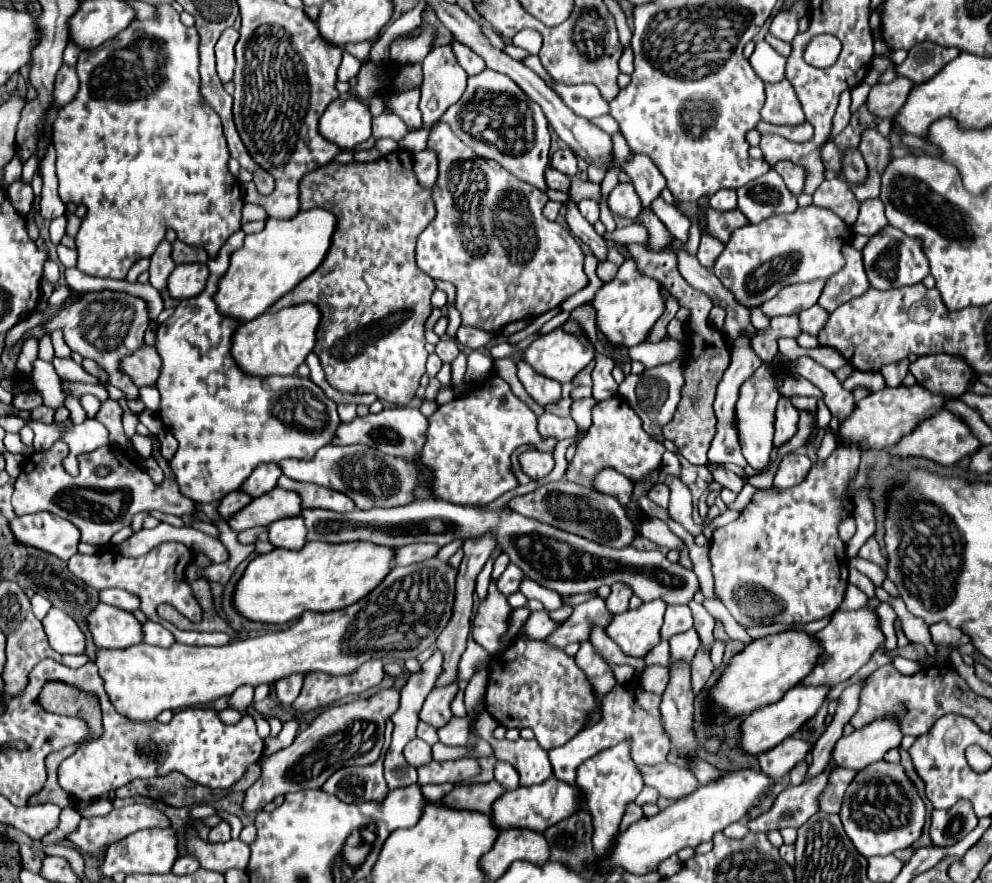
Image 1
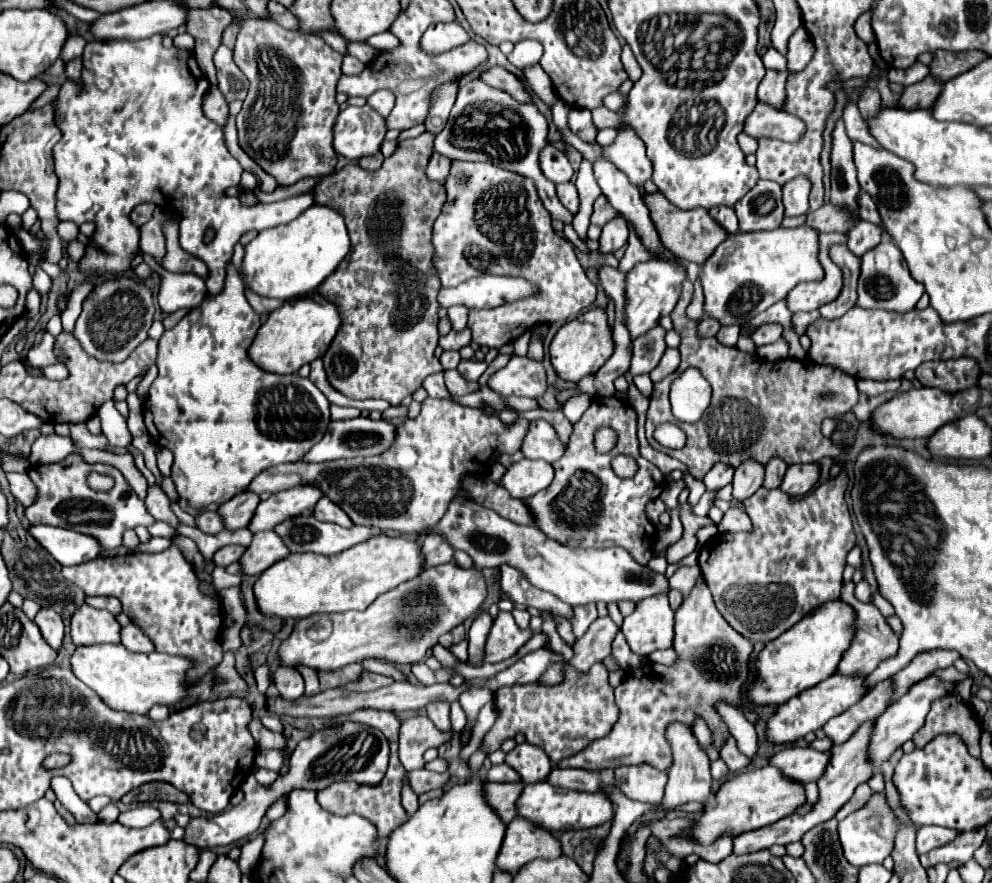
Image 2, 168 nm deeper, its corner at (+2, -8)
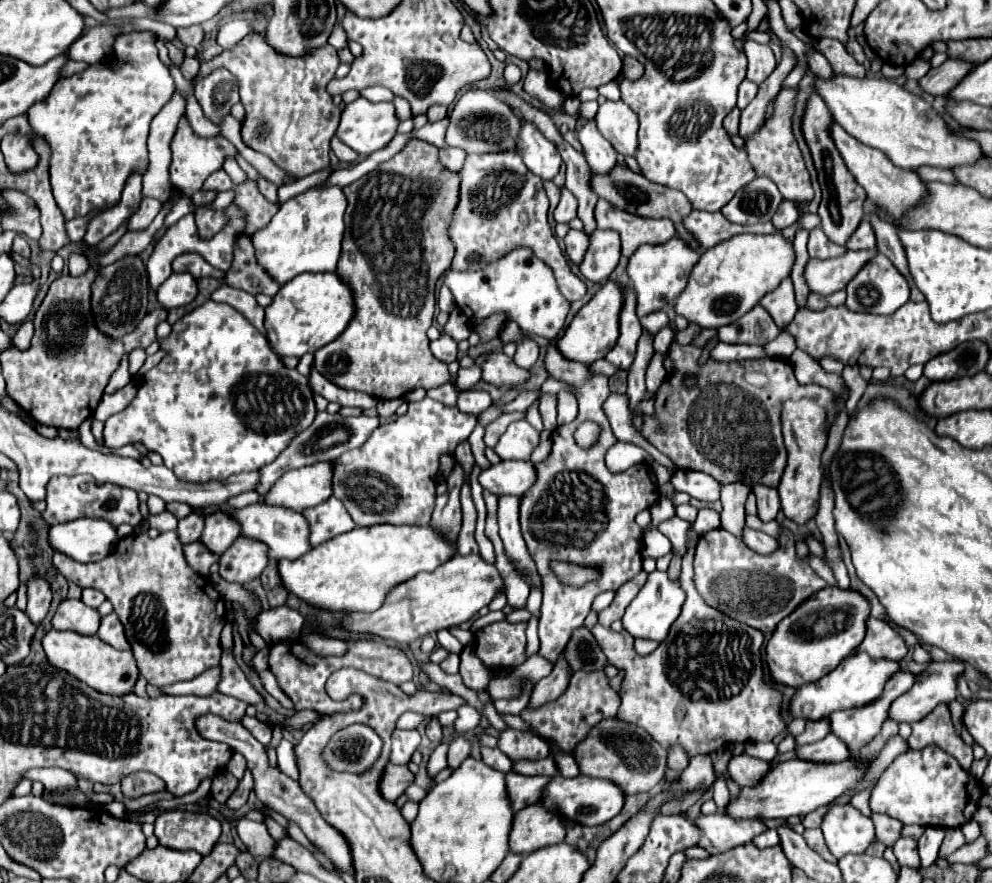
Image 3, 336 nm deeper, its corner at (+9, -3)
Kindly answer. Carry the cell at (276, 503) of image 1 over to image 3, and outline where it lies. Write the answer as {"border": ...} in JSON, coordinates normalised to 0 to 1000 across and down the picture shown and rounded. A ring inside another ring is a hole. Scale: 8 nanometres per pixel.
{"border":[[[334,523],[314,525],[295,535],[287,535],[283,544],[267,562],[269,571],[283,571],[303,580],[303,575],[320,573],[336,562]]]}

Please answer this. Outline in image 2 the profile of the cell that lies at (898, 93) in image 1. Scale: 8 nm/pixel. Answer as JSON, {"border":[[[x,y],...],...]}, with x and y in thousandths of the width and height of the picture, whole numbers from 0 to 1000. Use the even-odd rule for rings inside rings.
{"border":[[[933,87],[921,96],[911,99],[911,103],[905,112],[905,119],[909,123],[938,123],[942,112],[946,110],[948,101],[950,101],[948,92],[944,92],[942,87]]]}

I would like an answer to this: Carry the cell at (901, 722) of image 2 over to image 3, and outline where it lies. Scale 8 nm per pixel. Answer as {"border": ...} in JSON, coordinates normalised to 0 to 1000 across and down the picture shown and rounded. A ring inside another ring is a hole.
{"border":[[[953,747],[949,752],[939,750],[932,761],[924,763],[920,779],[900,795],[896,813],[920,820],[945,797],[961,795],[965,790],[965,768],[971,761],[973,752],[967,747]]]}

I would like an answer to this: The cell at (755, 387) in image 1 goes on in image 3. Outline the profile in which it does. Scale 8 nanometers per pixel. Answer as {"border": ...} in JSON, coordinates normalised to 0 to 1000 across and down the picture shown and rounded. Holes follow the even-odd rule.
{"border":[[[731,548],[727,553],[727,598],[737,602],[743,609],[749,609],[749,598],[751,598],[751,566],[753,559],[757,557],[755,550],[751,548]]]}

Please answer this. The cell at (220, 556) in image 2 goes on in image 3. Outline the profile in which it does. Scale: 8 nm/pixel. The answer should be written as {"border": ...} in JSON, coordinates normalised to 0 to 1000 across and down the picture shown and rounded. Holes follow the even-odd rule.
{"border":[[[195,614],[184,618],[186,621],[186,636],[195,648],[201,648],[201,652],[211,652],[211,641],[221,636],[221,630],[213,627],[203,614]]]}

